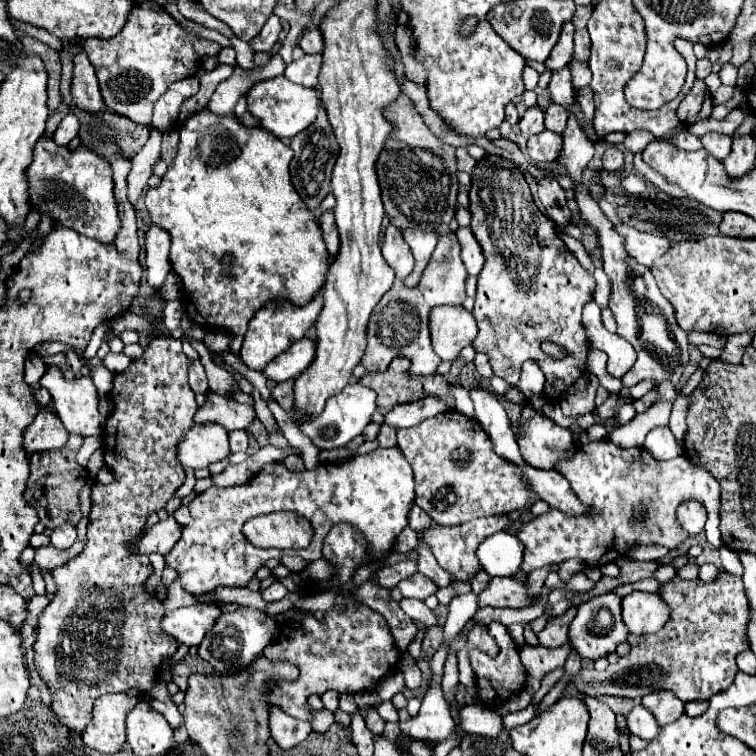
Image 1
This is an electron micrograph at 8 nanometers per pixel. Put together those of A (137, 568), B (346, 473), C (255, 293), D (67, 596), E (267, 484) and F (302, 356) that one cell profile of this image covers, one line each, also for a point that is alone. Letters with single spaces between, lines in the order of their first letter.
A D
B E
C
F

